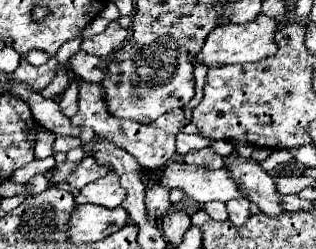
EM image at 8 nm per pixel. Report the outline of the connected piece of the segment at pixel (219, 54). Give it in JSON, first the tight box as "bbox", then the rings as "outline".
{"bbox":[192,16,276,68],"outline":[[[260,16],[246,24],[232,24],[232,22],[220,24],[208,34],[204,46],[192,58],[192,64],[194,66],[206,64],[208,68],[216,68],[216,66],[224,66],[224,64],[248,64],[248,62],[264,60],[264,58],[276,54],[274,32],[276,32],[276,20],[272,20],[268,16]]]}

